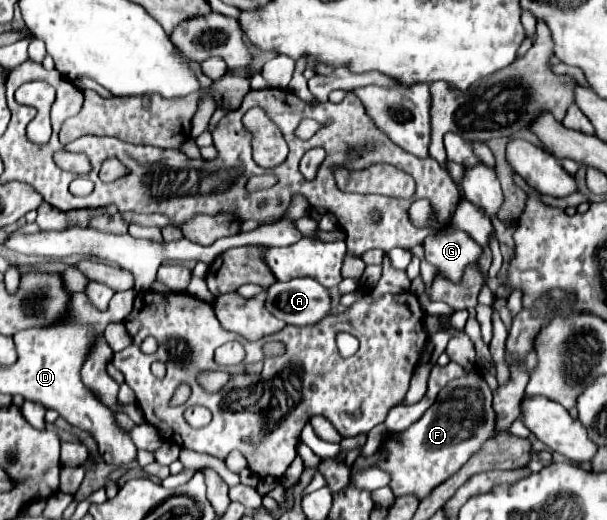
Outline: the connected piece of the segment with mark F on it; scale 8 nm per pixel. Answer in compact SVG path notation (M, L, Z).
M440 315L442 331L452 335L446 347L448 357L464 367L464 377L452 379L436 397L432 407L406 431L386 433L380 445L380 457L376 467L390 473L390 489L394 497L416 495L424 499L436 485L452 477L480 447L498 435L492 411L492 391L488 383L476 375L478 367L474 361L474 345L464 331L450 325L450 317Z

